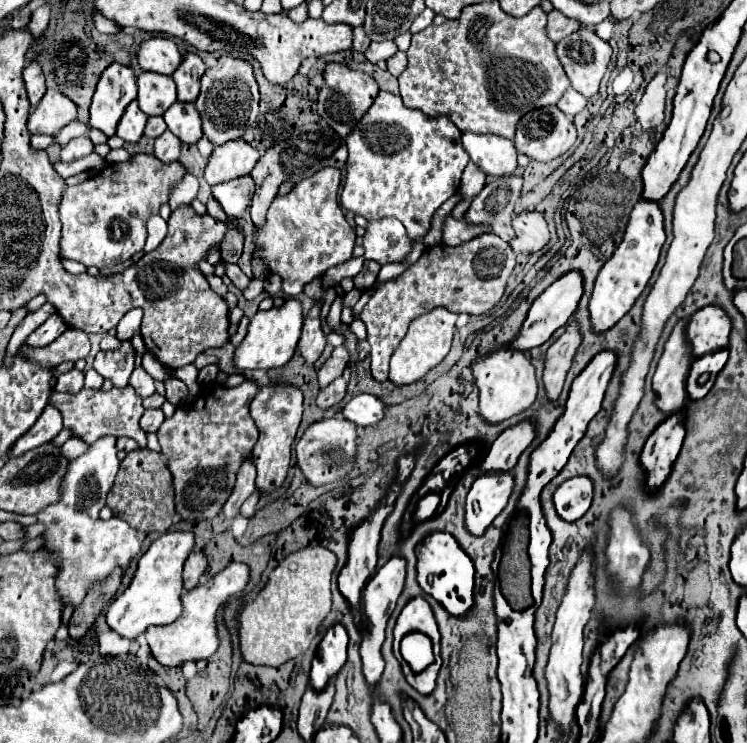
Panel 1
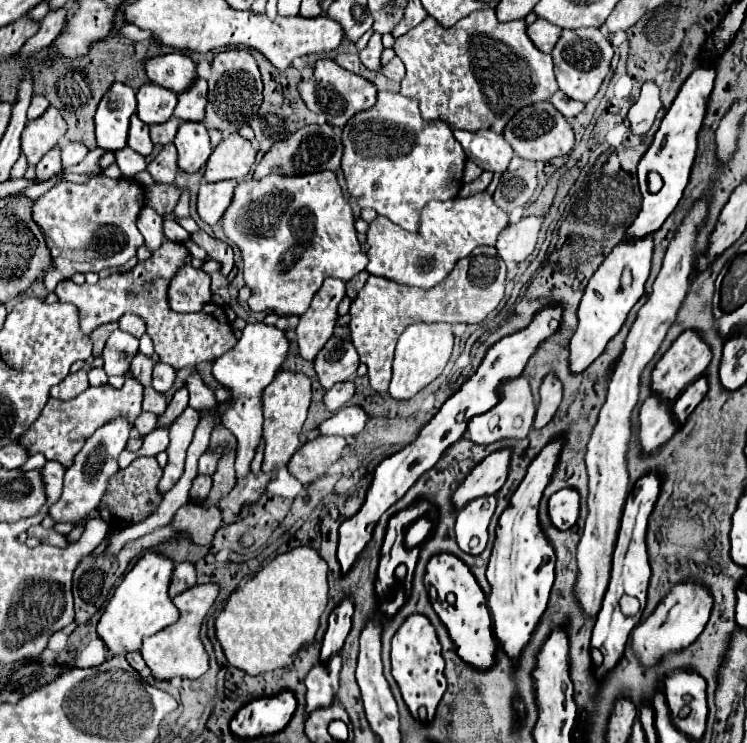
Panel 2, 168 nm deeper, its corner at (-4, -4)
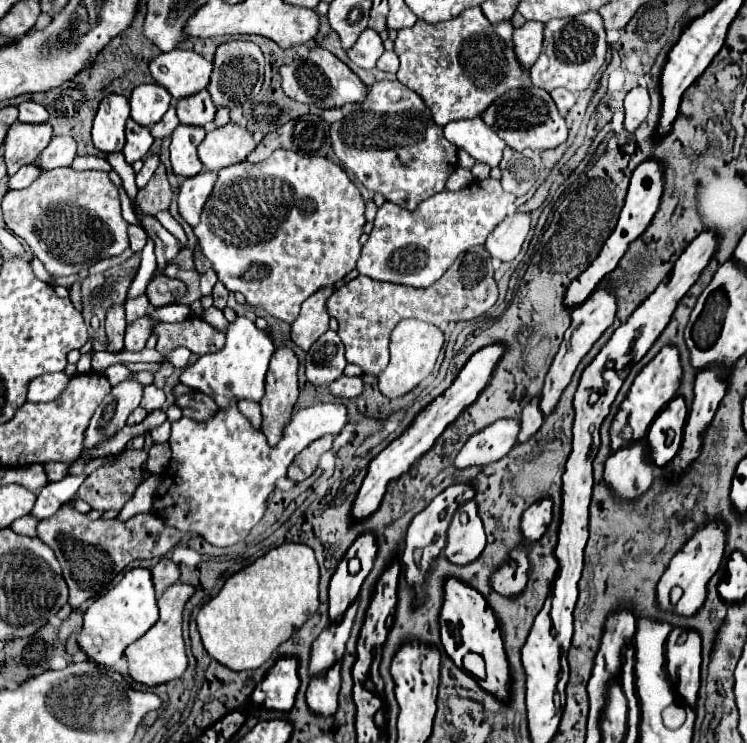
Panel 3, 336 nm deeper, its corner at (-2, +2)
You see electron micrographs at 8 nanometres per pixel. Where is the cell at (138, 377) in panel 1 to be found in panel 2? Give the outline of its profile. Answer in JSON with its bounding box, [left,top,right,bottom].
[130,351,154,385]

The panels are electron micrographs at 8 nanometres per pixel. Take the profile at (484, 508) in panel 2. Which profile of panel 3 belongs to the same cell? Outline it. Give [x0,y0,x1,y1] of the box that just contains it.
[444,499,486,565]

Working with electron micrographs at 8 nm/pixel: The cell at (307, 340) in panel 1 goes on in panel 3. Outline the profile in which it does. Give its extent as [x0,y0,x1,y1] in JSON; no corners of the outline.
[292,287,334,351]

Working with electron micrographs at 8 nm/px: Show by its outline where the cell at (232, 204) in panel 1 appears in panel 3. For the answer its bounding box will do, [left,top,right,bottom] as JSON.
[178,173,218,227]

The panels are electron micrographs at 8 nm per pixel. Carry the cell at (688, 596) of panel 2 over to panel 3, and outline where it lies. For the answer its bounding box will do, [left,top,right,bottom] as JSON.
[656,523,726,617]

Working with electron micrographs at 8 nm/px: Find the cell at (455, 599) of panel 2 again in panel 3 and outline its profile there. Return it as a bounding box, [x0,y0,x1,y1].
[440,577,510,699]

